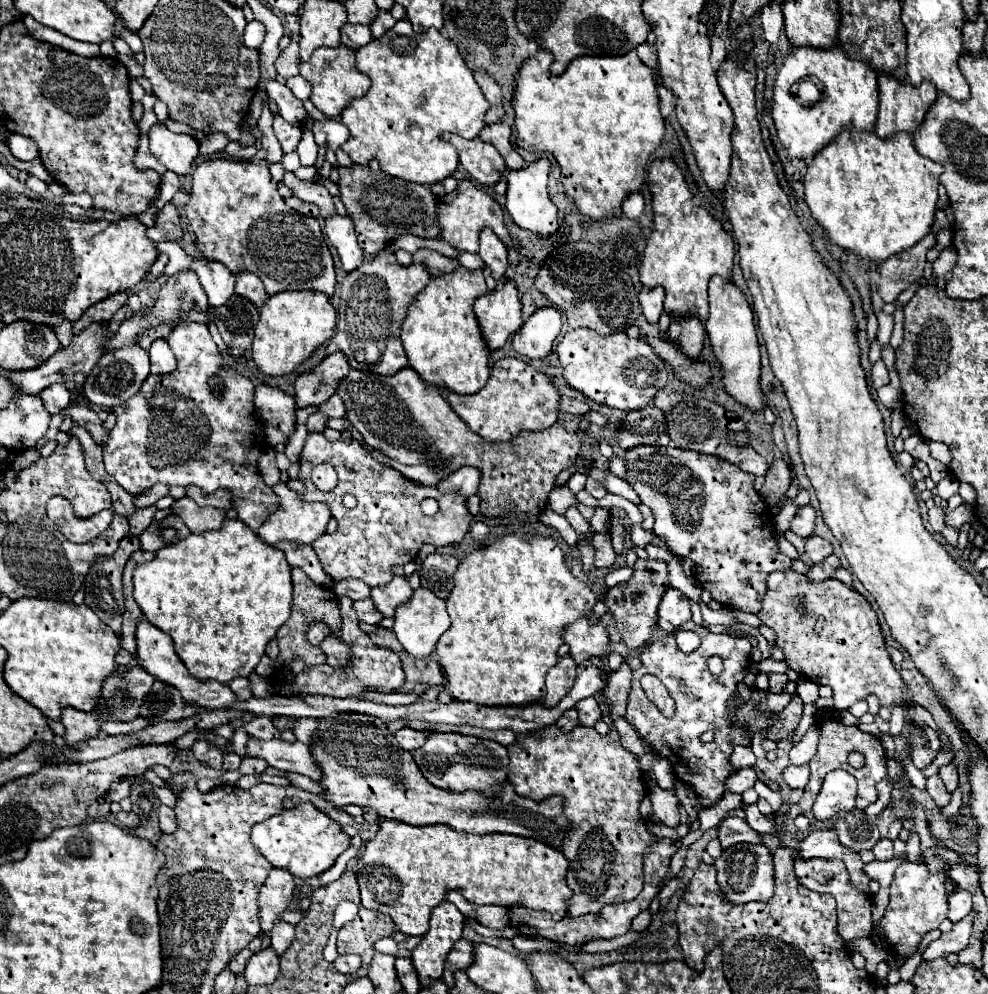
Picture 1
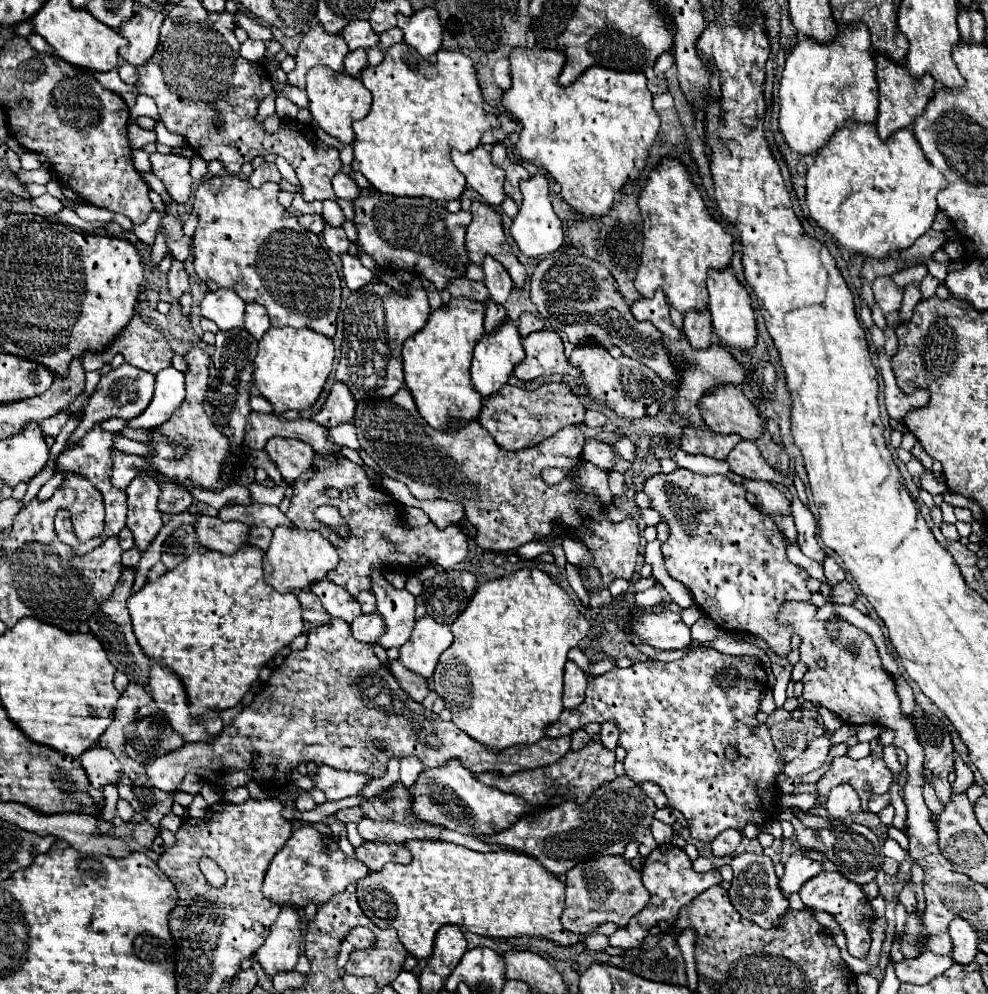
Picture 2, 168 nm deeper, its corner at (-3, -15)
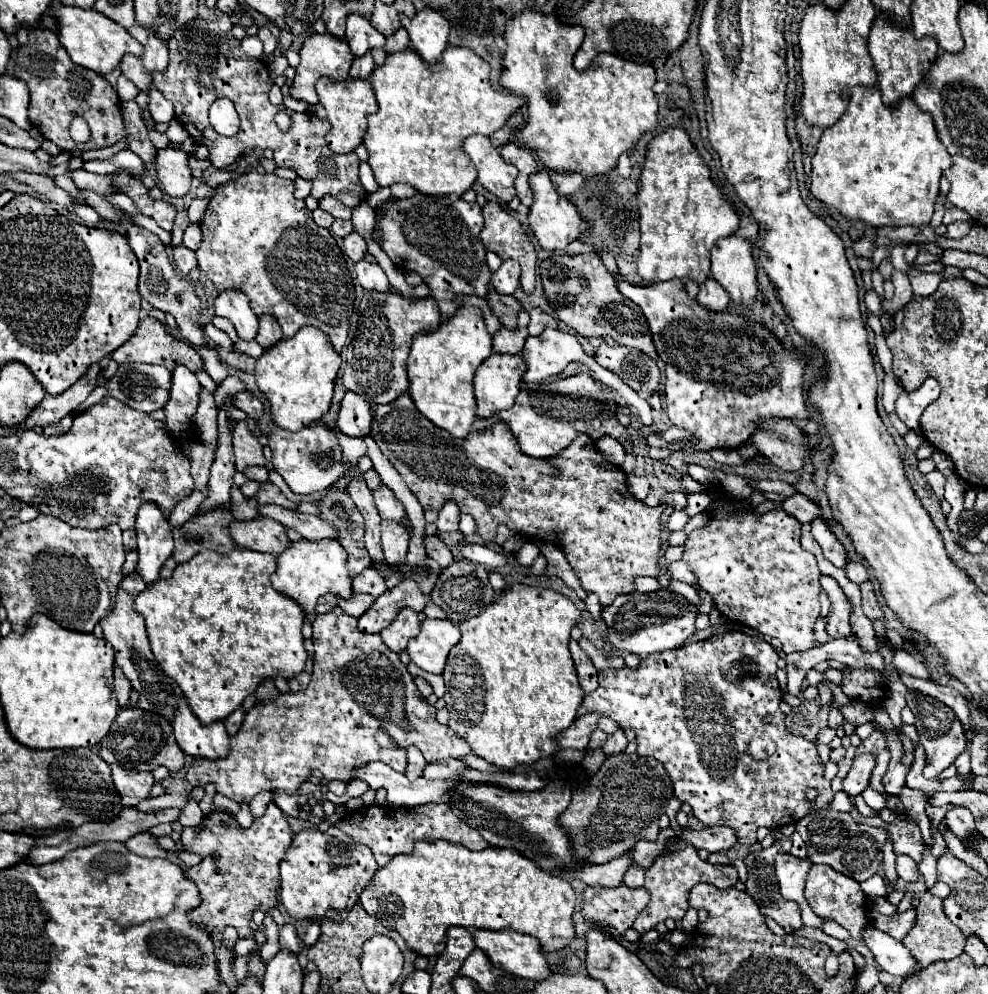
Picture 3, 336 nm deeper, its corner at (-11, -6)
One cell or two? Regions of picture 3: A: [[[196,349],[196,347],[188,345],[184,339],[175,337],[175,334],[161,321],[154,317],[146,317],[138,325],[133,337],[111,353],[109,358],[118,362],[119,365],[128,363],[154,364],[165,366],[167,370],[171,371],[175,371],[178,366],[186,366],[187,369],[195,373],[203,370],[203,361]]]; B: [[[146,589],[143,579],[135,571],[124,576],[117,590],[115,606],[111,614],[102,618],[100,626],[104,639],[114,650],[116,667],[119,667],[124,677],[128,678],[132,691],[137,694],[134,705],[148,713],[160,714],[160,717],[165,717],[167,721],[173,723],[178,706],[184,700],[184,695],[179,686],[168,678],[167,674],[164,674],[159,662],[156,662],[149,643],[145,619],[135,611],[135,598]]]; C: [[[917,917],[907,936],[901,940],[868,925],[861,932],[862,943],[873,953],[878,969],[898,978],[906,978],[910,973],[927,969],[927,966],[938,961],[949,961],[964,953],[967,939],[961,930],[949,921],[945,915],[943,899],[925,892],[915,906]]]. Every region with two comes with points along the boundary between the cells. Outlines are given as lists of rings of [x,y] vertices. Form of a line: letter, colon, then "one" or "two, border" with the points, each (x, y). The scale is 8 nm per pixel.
A: one
B: one
C: two, border (901, 940), (915, 961), (915, 968), (917, 970)

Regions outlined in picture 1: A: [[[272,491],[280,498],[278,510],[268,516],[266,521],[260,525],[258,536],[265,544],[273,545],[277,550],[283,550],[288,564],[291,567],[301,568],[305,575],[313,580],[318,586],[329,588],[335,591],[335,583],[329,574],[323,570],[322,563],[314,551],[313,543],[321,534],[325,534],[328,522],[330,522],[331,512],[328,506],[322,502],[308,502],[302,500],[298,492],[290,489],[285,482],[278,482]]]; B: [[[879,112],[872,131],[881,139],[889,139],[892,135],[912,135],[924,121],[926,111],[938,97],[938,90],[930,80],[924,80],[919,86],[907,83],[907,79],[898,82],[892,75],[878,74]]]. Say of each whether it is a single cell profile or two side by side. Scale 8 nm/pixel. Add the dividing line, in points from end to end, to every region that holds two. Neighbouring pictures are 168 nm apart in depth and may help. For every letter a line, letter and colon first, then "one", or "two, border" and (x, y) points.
A: two, border (273, 545), (280, 540), (312, 545)
B: one

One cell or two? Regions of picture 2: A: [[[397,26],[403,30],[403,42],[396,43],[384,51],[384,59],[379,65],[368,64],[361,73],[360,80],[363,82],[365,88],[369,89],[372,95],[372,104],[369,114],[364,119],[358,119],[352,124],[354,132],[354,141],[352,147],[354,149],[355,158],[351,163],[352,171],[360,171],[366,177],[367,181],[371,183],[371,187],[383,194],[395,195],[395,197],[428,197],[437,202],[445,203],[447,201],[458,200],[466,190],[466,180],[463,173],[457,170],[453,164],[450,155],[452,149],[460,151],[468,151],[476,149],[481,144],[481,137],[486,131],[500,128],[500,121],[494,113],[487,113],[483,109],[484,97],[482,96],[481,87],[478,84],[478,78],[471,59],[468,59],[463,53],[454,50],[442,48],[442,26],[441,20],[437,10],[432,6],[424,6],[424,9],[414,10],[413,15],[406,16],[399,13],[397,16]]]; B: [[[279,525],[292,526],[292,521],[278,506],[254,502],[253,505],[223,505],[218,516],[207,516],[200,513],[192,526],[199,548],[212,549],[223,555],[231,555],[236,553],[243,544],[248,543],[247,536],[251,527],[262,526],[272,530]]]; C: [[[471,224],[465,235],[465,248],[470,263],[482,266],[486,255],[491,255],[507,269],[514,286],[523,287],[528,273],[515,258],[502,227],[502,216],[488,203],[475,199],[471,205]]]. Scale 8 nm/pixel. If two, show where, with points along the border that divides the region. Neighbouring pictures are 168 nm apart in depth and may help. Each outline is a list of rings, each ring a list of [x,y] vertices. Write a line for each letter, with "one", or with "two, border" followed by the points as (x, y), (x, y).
A: two, border (403, 42), (410, 44), (424, 58), (430, 60), (434, 58), (435, 53), (441, 48)
B: two, border (217, 516), (223, 521), (237, 520), (244, 522), (249, 528)
C: one

